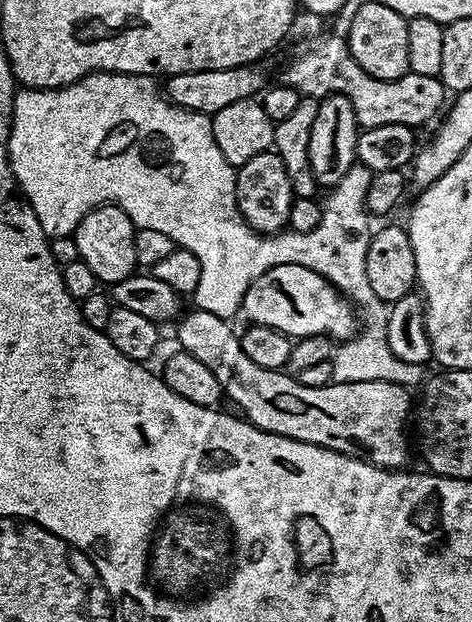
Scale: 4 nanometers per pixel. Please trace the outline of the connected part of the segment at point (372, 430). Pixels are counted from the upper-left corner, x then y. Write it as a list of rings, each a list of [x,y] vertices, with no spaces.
[[[199,310],[191,311],[185,311],[175,325],[176,340],[180,343],[177,345],[210,369],[210,374],[218,378],[221,393],[227,399],[229,396],[241,408],[239,411],[249,424],[261,428],[263,432],[273,432],[291,440],[322,446],[341,452],[344,456],[365,460],[379,468],[400,470],[407,465],[404,463],[408,460],[408,432],[410,436],[410,417],[414,412],[414,396],[409,389],[394,382],[333,382],[324,388],[302,386],[300,379],[287,371],[263,368],[250,362],[250,358],[246,358],[246,350],[242,350],[240,345],[237,329],[232,329],[233,325],[229,321]]]

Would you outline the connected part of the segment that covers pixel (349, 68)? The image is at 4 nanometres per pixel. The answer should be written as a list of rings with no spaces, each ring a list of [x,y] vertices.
[[[343,35],[320,36],[317,40],[310,41],[285,66],[282,80],[283,83],[288,84],[290,87],[297,88],[301,96],[315,96],[317,98],[345,96],[350,98],[350,106],[354,106],[356,123],[361,129],[373,128],[374,126],[410,126],[413,130],[416,130],[419,129],[419,124],[434,119],[436,111],[440,107],[442,107],[441,109],[445,107],[444,96],[446,97],[446,89],[439,76],[414,74],[408,71],[405,76],[397,80],[374,78],[370,74],[366,74],[366,70],[362,70],[362,66],[358,66],[358,62],[354,62],[354,54],[350,54],[347,39]]]

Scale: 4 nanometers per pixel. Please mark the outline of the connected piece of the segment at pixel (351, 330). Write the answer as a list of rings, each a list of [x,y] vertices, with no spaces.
[[[283,264],[266,270],[266,274],[262,274],[256,279],[250,286],[250,290],[246,290],[242,312],[243,315],[249,316],[247,319],[251,323],[270,326],[289,338],[326,336],[333,341],[343,342],[352,339],[358,332],[358,312],[348,297],[338,291],[329,280],[322,278],[322,274],[318,274],[314,270],[306,270],[306,266]]]

